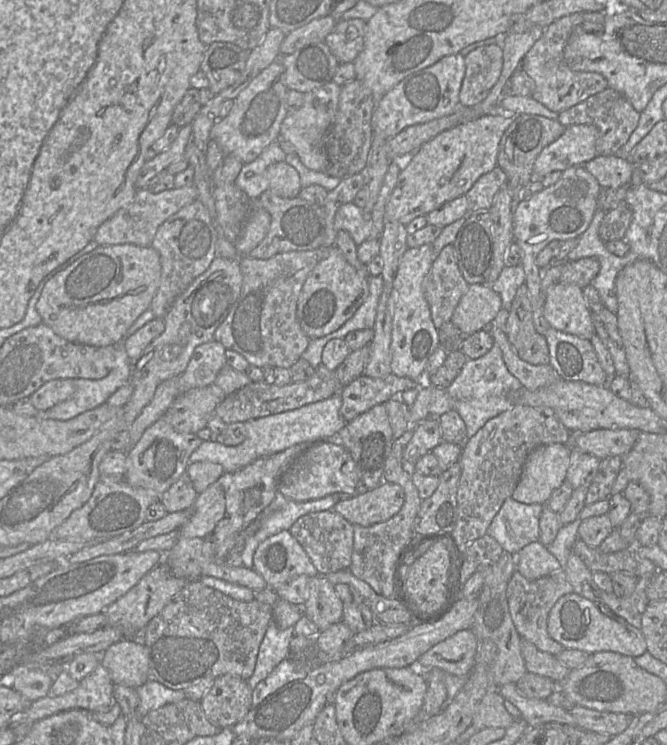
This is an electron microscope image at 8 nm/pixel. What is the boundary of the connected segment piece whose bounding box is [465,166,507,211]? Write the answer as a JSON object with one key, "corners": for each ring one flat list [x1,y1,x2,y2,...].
{"corners":[[499,166,482,175,465,194,469,210,489,210,494,196,506,184,507,176]]}

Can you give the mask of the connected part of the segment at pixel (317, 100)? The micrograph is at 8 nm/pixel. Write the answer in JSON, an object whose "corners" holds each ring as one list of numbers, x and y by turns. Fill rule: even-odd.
{"corners":[[330,81,304,93,302,106,298,110,288,113,280,125,280,136,292,143,300,161,311,170,324,172,327,168,328,159,324,138,334,119,340,92,341,86]]}

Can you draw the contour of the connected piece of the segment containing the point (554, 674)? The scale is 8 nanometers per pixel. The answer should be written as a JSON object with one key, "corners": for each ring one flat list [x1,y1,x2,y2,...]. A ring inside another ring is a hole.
{"corners":[[522,638,521,653,528,672,548,677,556,683,562,682,571,670,556,656,540,651,534,644]]}

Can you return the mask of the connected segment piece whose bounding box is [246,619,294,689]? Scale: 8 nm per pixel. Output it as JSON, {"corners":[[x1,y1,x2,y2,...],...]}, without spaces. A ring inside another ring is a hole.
{"corners":[[272,619,259,646,255,670,246,680,251,689,264,680,283,659,289,656,294,627,281,630]]}

